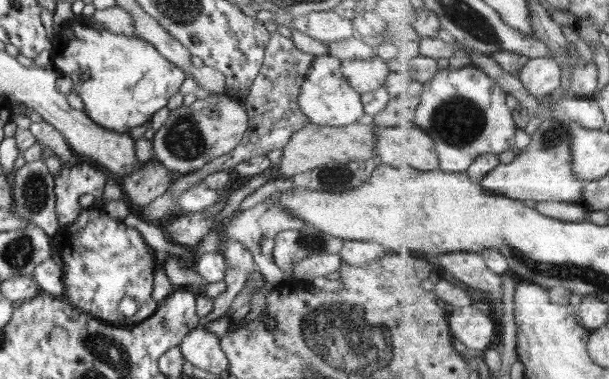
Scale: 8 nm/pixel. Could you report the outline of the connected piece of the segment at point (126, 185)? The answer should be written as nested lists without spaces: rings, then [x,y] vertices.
[[[157,159],[143,162],[139,171],[120,178],[122,192],[126,196],[124,200],[133,210],[146,206],[167,192],[175,178],[176,174]]]

